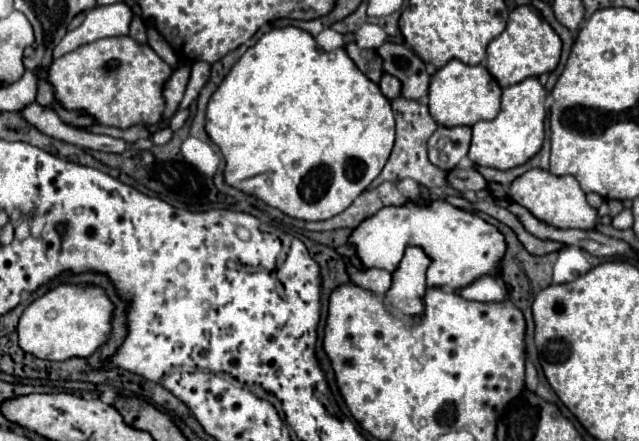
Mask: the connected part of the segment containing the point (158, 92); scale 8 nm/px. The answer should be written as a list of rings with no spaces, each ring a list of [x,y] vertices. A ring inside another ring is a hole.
[[[130,36],[100,38],[68,52],[52,62],[48,82],[54,88],[56,102],[66,110],[90,114],[100,126],[130,128],[136,124],[156,124],[164,112],[164,84],[172,68],[148,46]],[[114,60],[116,68],[106,68]]]

